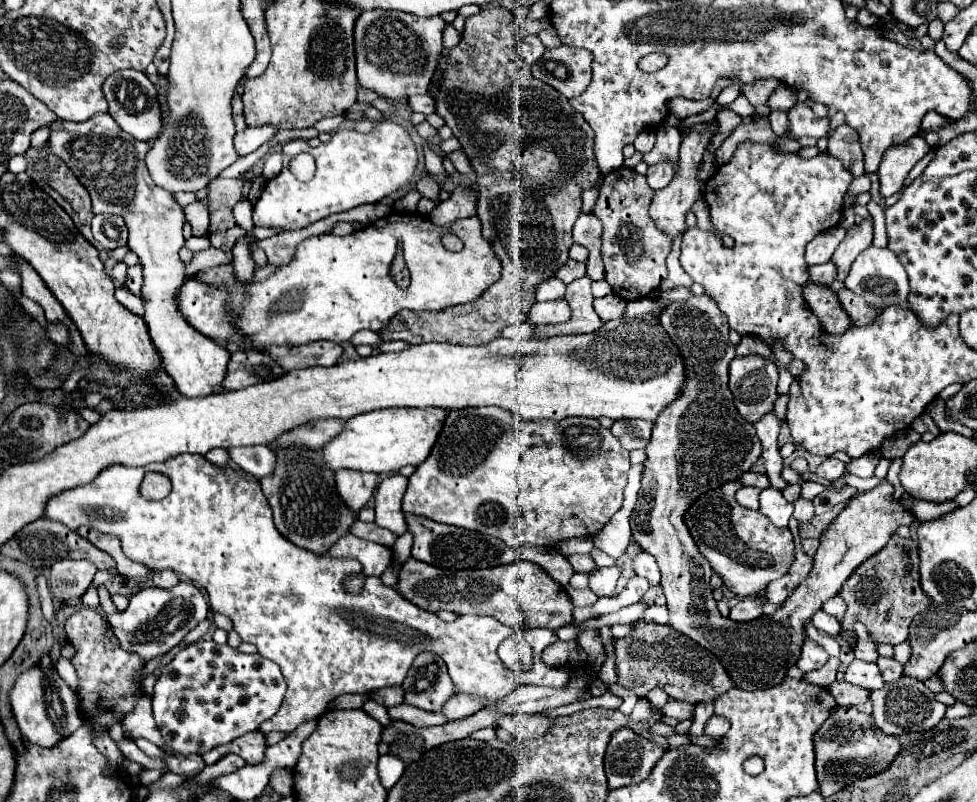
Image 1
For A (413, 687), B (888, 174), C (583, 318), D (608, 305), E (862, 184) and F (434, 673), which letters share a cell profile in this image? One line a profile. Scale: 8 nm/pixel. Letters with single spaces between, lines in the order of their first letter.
A F
B
C
D
E

